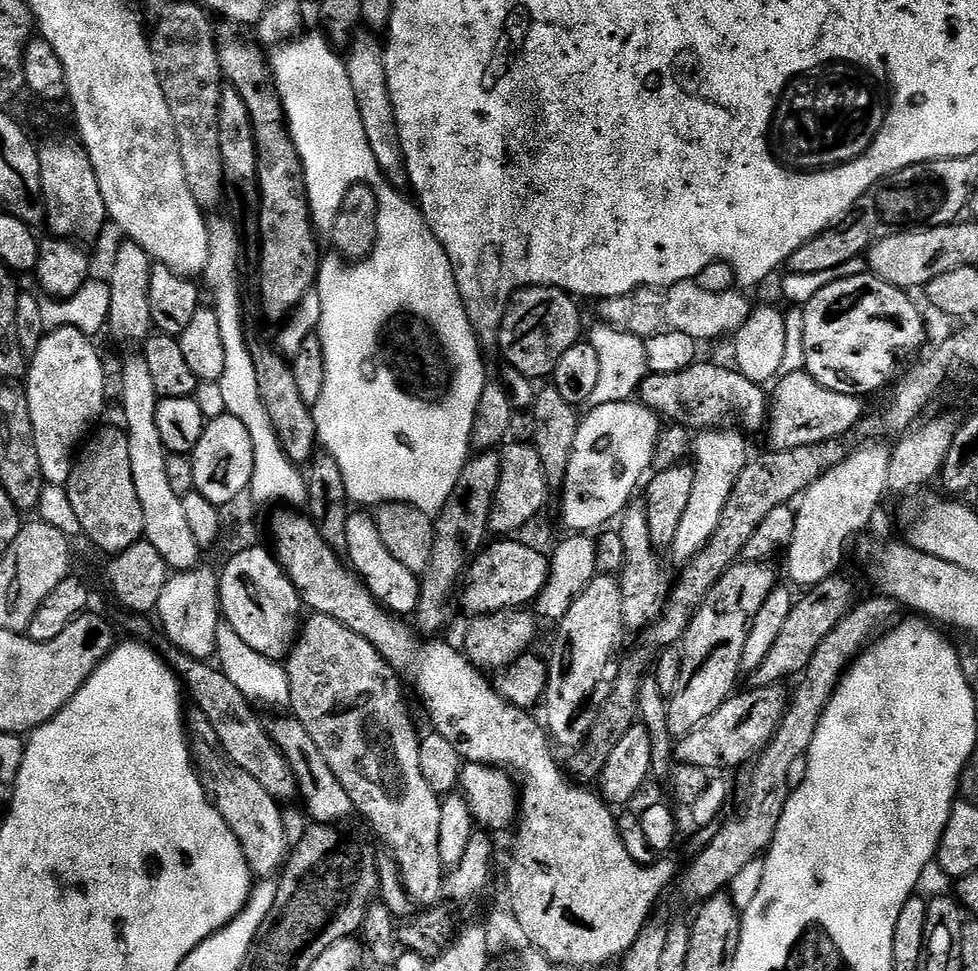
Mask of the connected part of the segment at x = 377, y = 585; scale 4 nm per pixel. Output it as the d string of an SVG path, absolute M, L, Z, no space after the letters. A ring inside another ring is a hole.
M356 510L346 522L346 560L353 572L364 581L370 594L380 605L397 617L415 613L420 597L420 581L417 573L406 570L398 558L394 558L382 542L376 529L375 519L364 510ZM348 555L348 556L347 556Z

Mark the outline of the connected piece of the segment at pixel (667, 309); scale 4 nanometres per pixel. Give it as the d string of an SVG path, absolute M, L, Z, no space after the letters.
M684 280L673 284L666 294L615 296L609 300L599 301L599 319L610 327L632 335L647 338L655 332L689 332L697 342L716 340L727 332L736 334L747 322L753 312L753 305L748 305L745 293L740 290L710 294L710 290L702 290L695 280Z

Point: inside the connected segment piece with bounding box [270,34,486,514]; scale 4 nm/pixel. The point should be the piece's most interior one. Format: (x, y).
(403, 372)

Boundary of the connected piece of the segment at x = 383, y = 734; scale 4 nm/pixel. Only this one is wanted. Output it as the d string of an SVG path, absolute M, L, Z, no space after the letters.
M312 614L309 617L308 621L306 621L307 619L303 621L291 652L286 657L286 667L290 678L290 694L292 695L291 715L299 720L302 726L306 726L306 734L310 734L310 738L314 738L314 746L318 746L318 750L322 752L322 758L326 758L330 770L334 772L334 778L338 778L338 782L342 782L342 786L350 794L355 811L357 813L361 812L372 823L373 830L380 835L381 840L388 846L391 851L389 853L400 870L400 878L408 892L409 899L419 907L433 907L443 897L444 881L446 879L446 869L441 861L441 850L438 847L439 834L442 830L442 810L440 809L442 800L438 793L430 790L430 784L426 782L426 778L422 775L422 766L420 765L420 742L422 736L421 733L416 733L416 728L412 725L411 718L408 717L408 704L404 701L403 690L400 689L401 677L395 668L391 668L380 657L374 645L366 642L366 638L354 634L354 630L342 626L342 622L319 614Z

